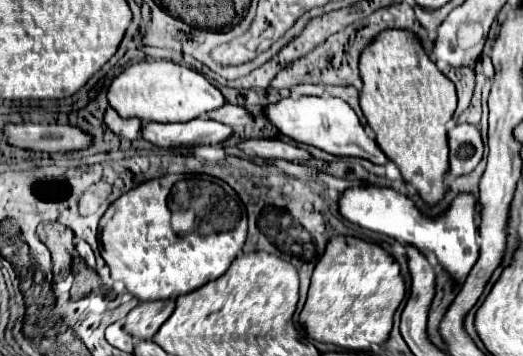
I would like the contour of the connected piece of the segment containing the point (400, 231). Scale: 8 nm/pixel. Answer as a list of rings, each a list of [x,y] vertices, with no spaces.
[[[376,185],[348,189],[344,197],[338,199],[338,205],[342,217],[346,217],[350,223],[388,235],[400,243],[412,245],[422,253],[432,253],[436,257],[436,263],[448,273],[454,285],[462,285],[470,275],[472,267],[476,265],[476,261],[480,259],[474,193],[468,191],[458,193],[458,197],[448,205],[448,209],[436,217],[422,215],[410,197],[394,189],[376,187]]]

